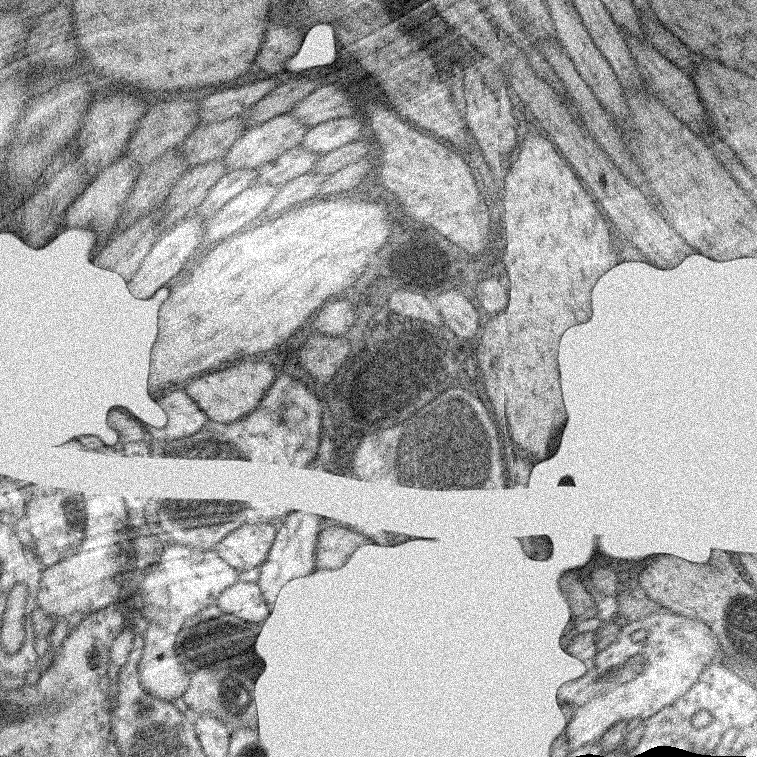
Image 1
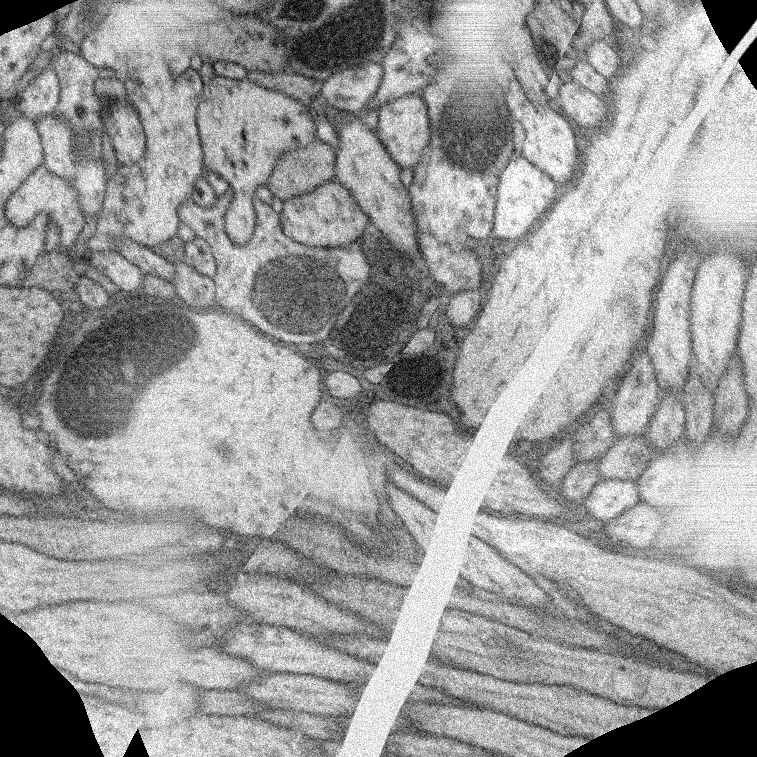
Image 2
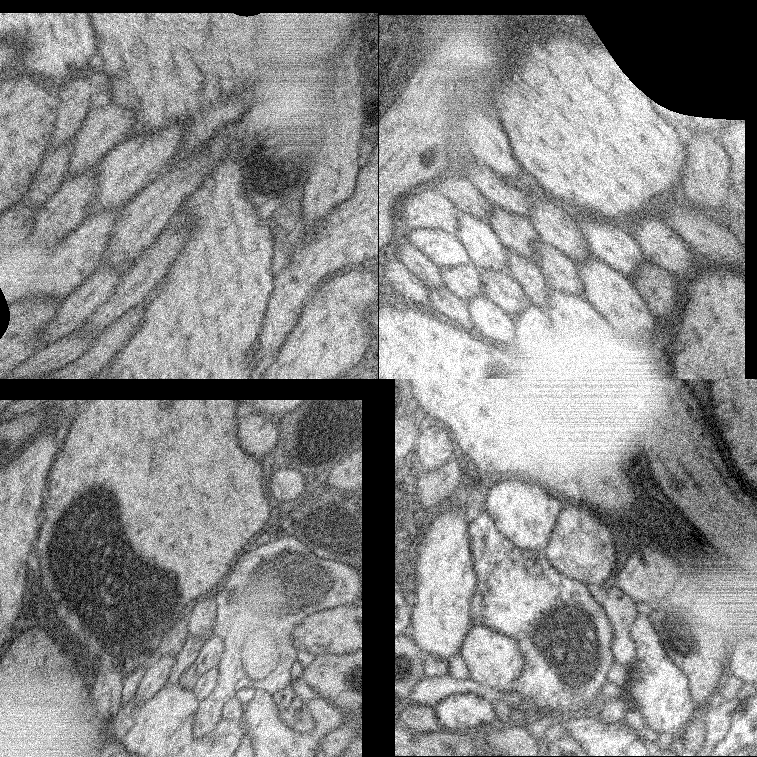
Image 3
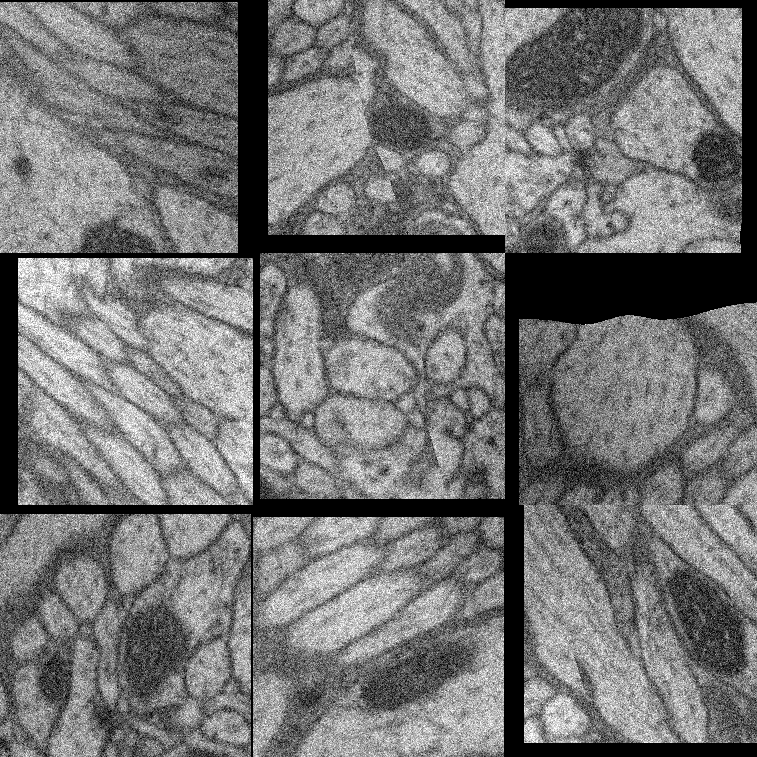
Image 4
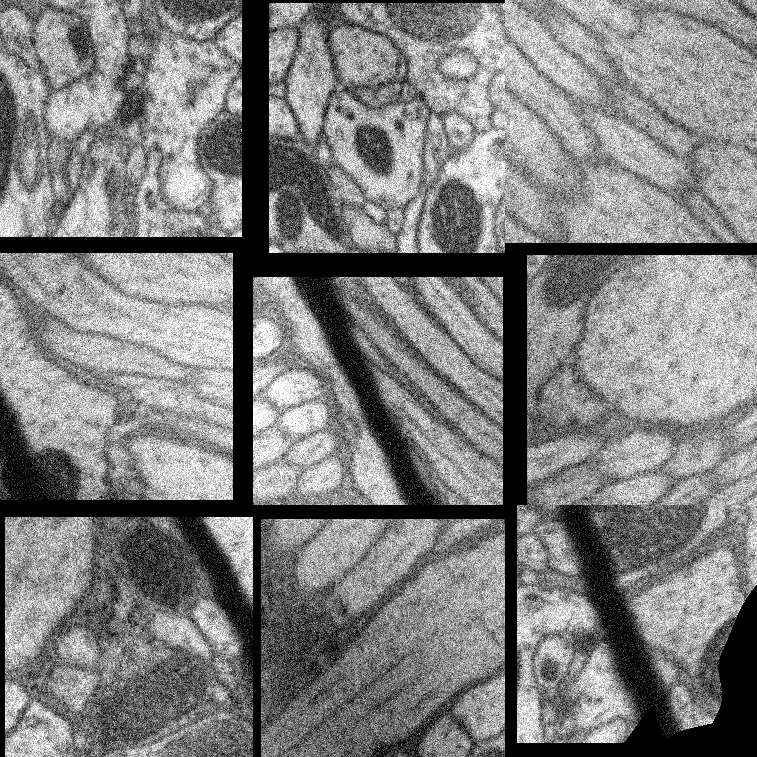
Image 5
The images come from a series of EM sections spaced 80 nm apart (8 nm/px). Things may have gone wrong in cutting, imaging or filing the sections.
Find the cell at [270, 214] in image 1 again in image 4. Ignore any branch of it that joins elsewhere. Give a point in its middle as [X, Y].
[309, 62]

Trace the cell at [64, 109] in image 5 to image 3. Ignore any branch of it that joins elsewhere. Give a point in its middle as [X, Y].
[656, 689]

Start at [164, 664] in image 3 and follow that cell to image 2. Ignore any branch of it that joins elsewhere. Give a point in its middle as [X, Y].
[123, 275]

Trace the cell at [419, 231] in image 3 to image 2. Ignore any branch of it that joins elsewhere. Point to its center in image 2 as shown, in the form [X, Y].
[611, 498]

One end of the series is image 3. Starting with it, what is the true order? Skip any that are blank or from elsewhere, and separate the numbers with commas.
3, 4, 2, 1, 5

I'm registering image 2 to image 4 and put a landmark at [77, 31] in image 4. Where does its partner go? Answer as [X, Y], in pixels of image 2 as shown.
[241, 595]

